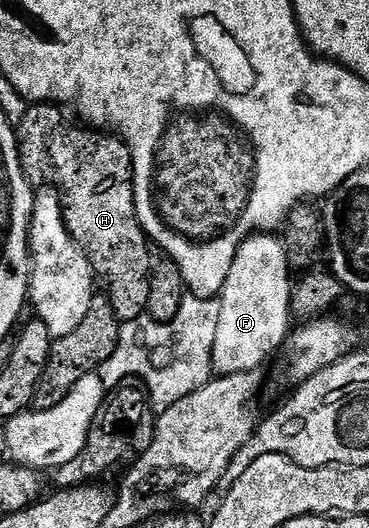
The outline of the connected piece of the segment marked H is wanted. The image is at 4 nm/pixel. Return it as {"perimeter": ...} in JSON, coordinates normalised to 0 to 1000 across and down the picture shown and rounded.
{"perimeter":[[[89,197],[76,203],[81,208],[60,220],[54,261],[51,261],[51,297],[57,301],[60,316],[81,331],[89,330],[100,337],[125,337],[130,350],[152,358],[165,375],[165,396],[176,400],[176,428],[187,436],[187,443],[195,447],[201,458],[206,458],[211,470],[230,479],[241,504],[252,509],[260,532],[285,540],[285,549],[295,555],[290,564],[293,578],[306,581],[306,593],[317,597],[320,604],[379,604],[385,597],[396,593],[396,580],[401,576],[404,544],[409,536],[409,498],[404,500],[404,473],[409,466],[401,456],[382,453],[382,439],[388,441],[388,428],[377,413],[377,383],[360,369],[360,314],[358,299],[352,294],[350,278],[339,275],[325,259],[309,258],[295,250],[255,250],[241,242],[222,242],[217,237],[184,239],[176,233],[168,203],[152,197]]]}

